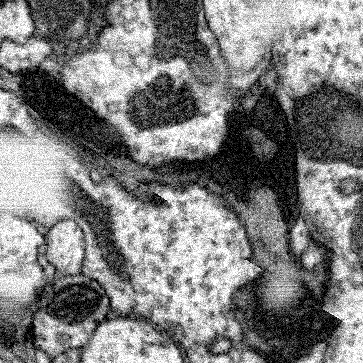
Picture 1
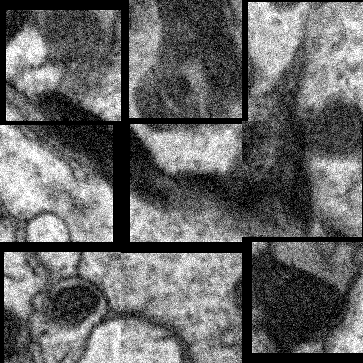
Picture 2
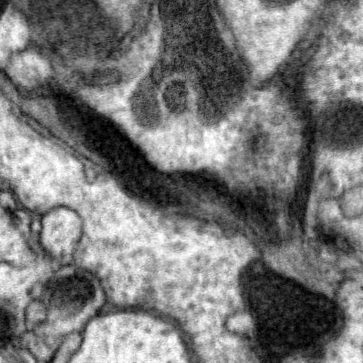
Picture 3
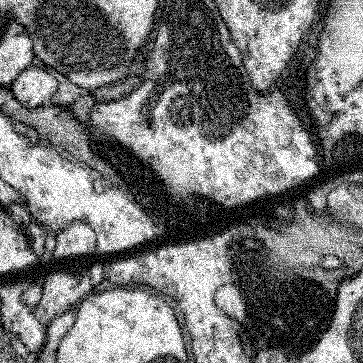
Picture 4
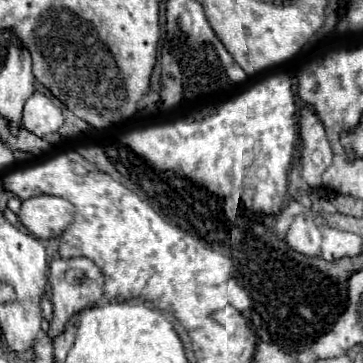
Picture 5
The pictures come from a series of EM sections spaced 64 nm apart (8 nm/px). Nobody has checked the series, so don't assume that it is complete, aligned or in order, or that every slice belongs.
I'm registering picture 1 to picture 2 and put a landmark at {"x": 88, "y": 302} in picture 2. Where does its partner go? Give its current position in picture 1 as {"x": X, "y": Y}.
{"x": 91, "y": 298}

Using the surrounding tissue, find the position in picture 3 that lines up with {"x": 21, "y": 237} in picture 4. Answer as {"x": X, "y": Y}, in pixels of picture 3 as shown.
{"x": 6, "y": 220}

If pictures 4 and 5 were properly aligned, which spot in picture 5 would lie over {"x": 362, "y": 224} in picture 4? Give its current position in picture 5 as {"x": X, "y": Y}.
{"x": 355, "y": 202}

